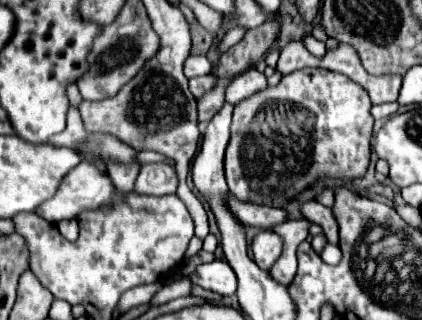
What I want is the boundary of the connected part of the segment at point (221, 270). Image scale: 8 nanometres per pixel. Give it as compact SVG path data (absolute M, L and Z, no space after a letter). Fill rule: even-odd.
M214 260L210 264L200 264L192 274L190 274L192 284L202 286L206 290L218 292L222 296L230 296L236 292L236 276L228 262Z

